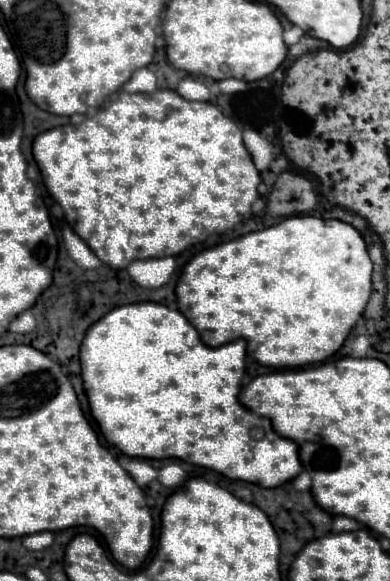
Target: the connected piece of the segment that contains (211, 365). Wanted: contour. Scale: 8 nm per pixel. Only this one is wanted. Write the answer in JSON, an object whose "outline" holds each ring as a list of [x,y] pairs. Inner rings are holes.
{"outline":[[[137,302],[111,310],[83,338],[81,372],[93,418],[107,442],[127,456],[155,460],[179,458],[211,468],[231,480],[243,480],[263,488],[281,486],[301,472],[297,442],[281,438],[263,418],[239,402],[245,372],[245,340],[209,348],[179,310],[157,302]]]}

